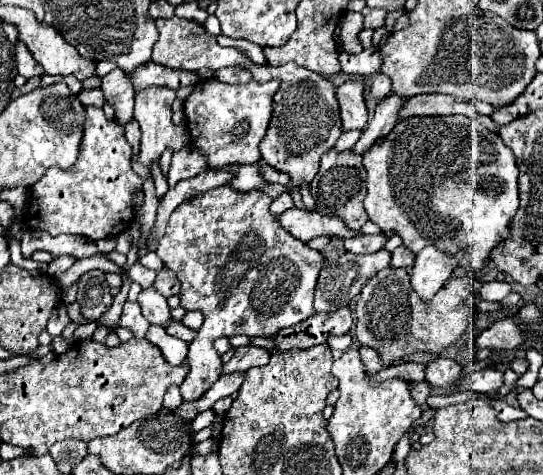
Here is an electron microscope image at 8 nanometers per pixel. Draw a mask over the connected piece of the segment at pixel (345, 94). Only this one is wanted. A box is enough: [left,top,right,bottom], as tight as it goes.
[337,80,367,130]

